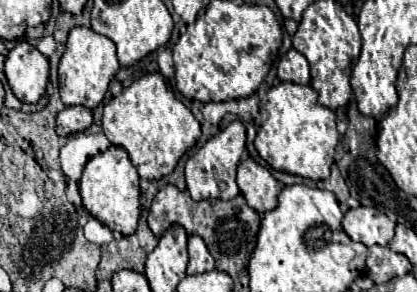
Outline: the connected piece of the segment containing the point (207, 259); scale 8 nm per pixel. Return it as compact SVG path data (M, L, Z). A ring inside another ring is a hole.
M189 236L189 264L187 264L187 274L203 274L215 268L215 260L213 256L209 256L209 250L205 246L205 242L199 236Z

